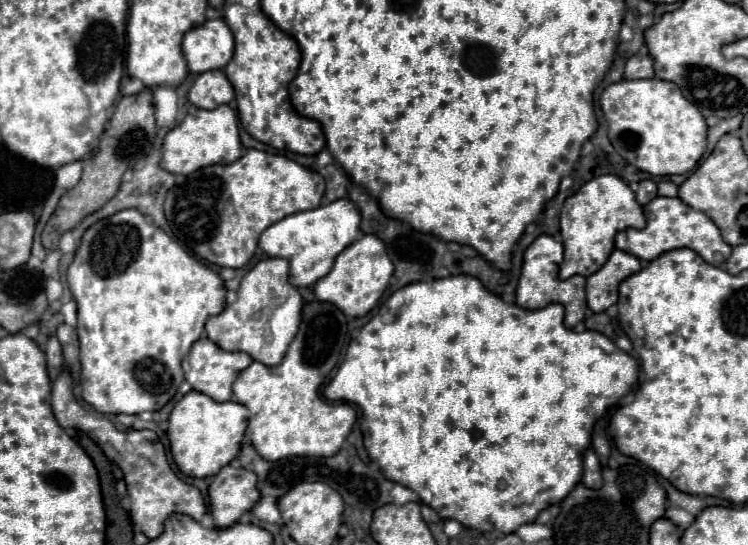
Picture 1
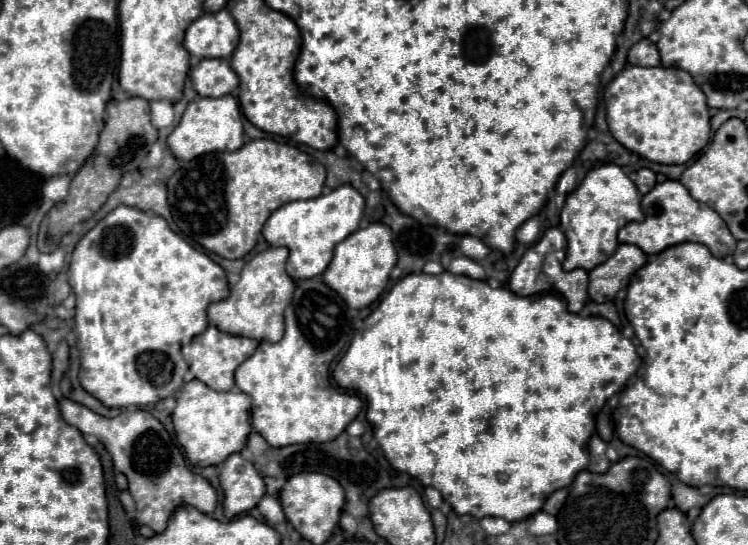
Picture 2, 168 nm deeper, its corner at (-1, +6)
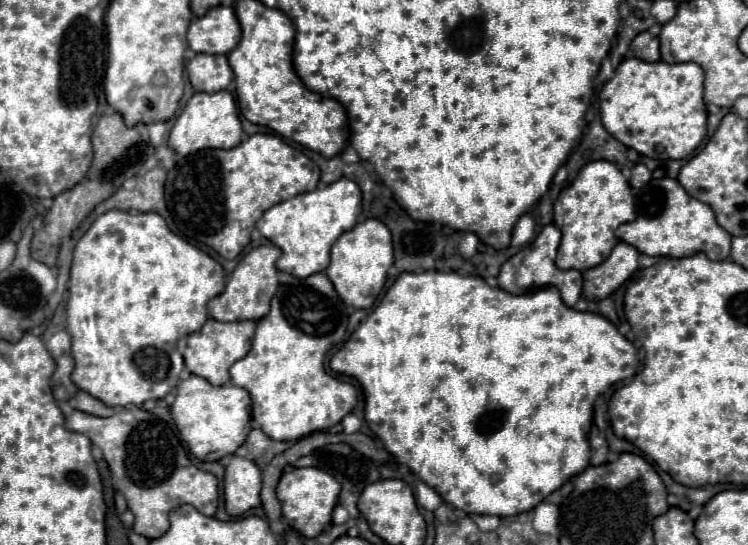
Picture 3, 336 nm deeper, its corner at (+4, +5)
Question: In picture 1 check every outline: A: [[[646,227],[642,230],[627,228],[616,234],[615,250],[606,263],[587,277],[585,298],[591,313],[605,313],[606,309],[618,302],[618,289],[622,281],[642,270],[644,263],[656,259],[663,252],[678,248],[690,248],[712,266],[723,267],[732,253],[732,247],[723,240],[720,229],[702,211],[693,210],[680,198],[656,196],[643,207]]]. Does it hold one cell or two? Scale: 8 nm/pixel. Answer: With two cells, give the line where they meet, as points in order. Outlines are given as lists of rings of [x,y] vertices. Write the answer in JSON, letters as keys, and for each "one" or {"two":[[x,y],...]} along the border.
{"A":{"two":[[615,249],[631,253],[644,262]]}}

